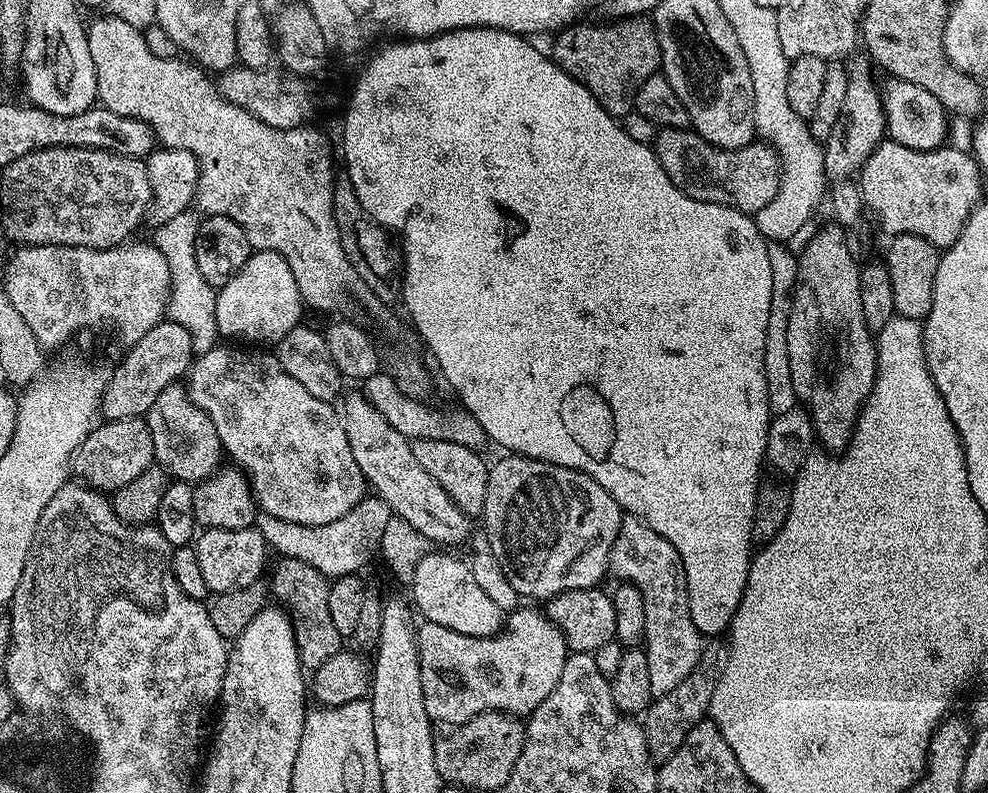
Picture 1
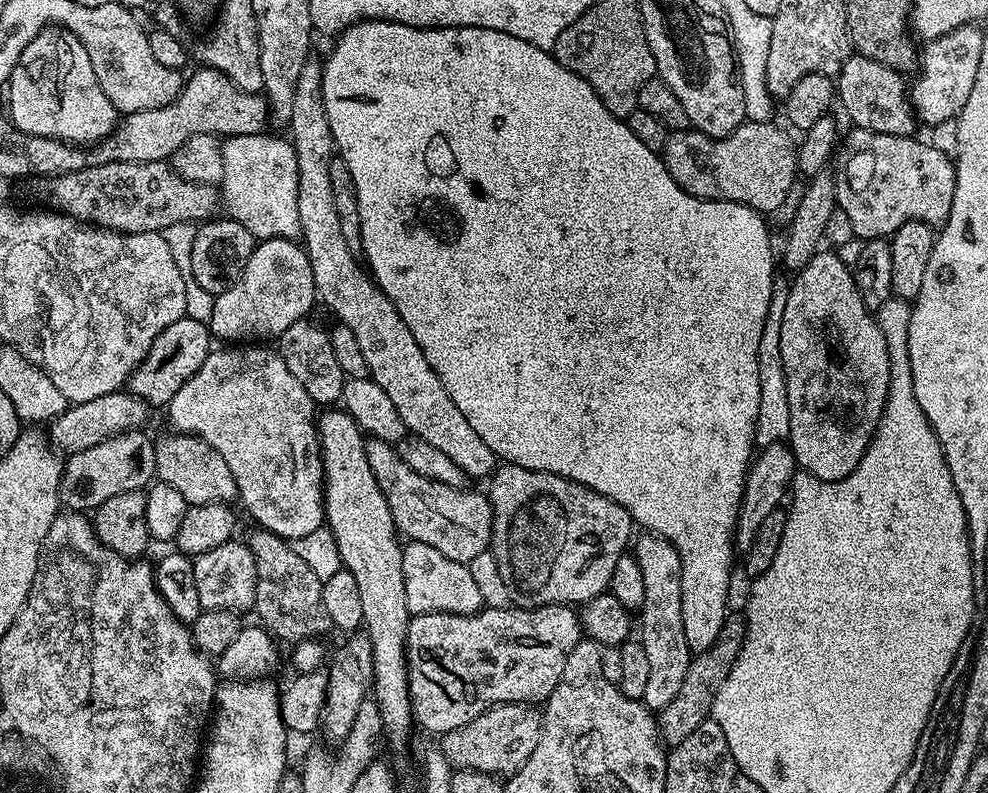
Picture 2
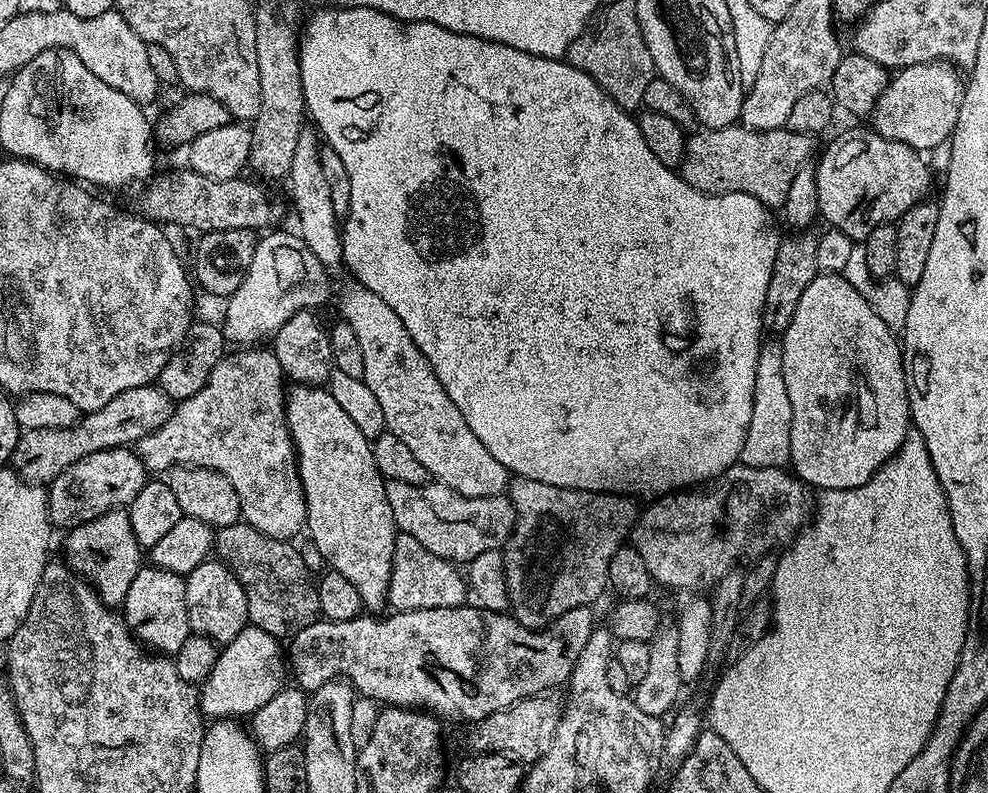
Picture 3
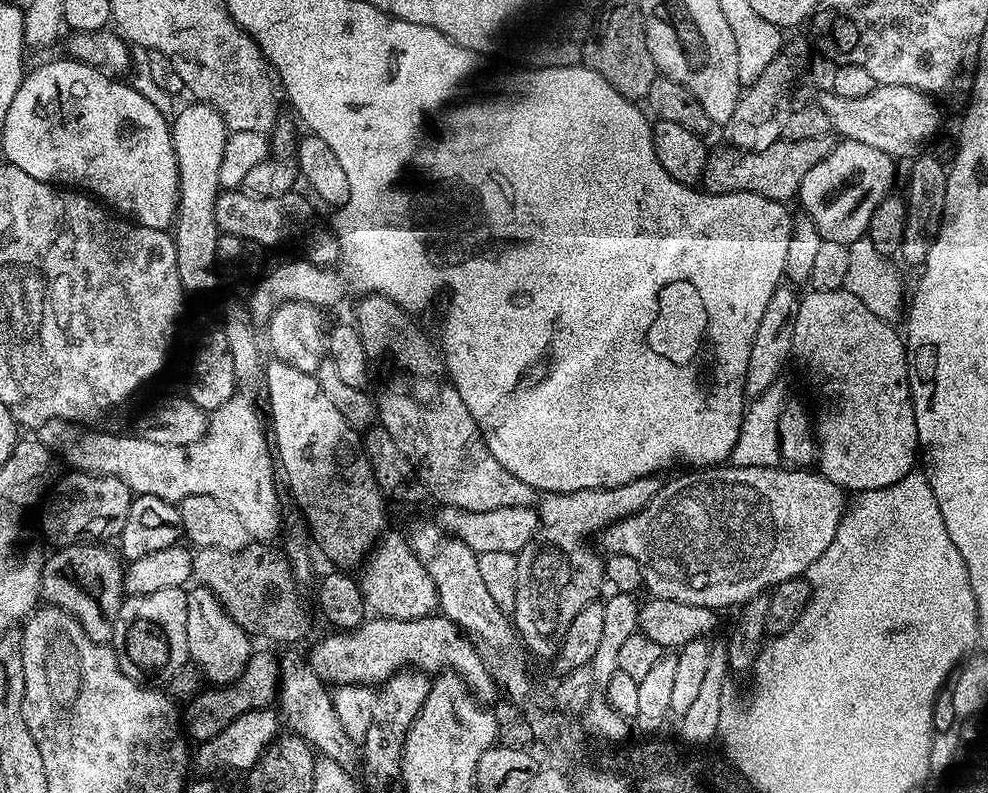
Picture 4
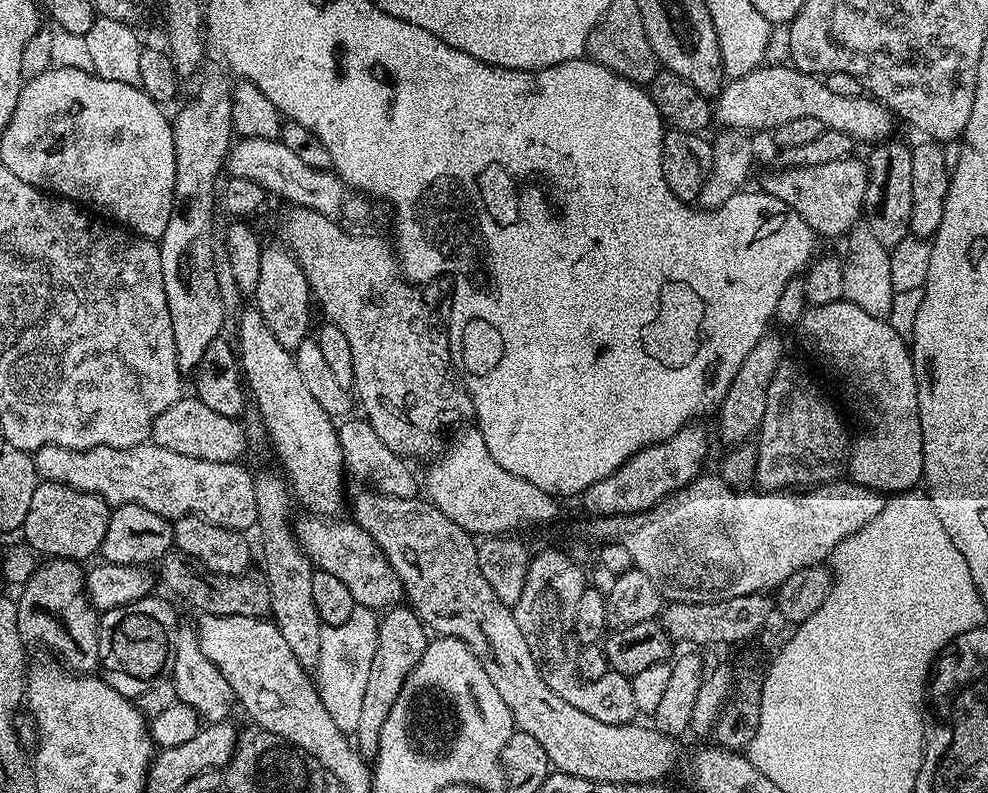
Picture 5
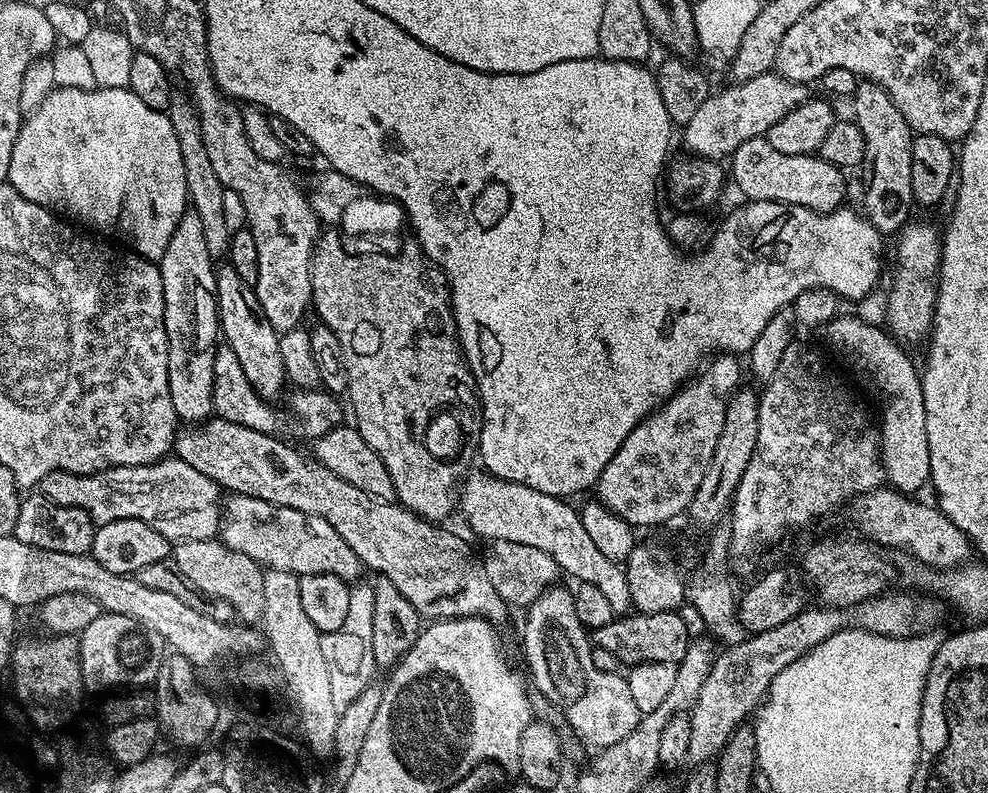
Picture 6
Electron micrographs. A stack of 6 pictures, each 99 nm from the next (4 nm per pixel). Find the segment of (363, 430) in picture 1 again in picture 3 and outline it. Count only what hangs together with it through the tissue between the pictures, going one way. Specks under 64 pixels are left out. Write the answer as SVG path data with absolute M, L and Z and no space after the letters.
M389 480L386 483L386 498L390 498L394 522L403 535L418 538L430 554L438 554L438 558L450 560L457 566L467 565L469 560L478 558L478 554L486 554L486 550L503 549L516 521L512 503L504 494L470 498L444 484L407 484Z

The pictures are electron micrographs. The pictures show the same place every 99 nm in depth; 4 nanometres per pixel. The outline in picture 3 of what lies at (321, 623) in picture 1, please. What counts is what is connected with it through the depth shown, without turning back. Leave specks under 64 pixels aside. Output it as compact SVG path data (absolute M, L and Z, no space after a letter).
M237 522L225 528L217 528L215 533L215 555L227 564L242 582L248 603L248 619L253 625L268 631L269 634L277 638L291 638L298 630L310 626L318 619L320 603L318 602L314 576L304 565L299 547L291 548L293 545L289 541L270 538L246 522Z

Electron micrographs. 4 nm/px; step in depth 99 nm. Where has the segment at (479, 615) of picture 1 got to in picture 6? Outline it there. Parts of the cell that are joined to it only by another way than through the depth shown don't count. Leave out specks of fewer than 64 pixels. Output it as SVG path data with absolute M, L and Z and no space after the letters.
M232 494L223 505L218 536L226 546L230 546L230 550L238 550L238 554L246 554L246 558L254 558L254 562L265 569L288 571L299 577L334 574L349 582L361 579L362 565L358 554L350 550L350 546L342 540L342 534L338 534L326 518L318 518L302 510L274 506L270 502L262 502L262 498Z

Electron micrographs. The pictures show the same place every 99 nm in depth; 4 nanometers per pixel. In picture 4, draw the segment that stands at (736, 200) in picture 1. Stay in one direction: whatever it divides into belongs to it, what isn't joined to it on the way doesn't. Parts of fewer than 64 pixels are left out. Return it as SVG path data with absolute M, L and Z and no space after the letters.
M829 134L818 138L798 138L797 140L776 140L766 150L744 152L740 148L723 146L709 151L704 166L703 187L709 192L753 192L762 194L762 198L788 202L799 193L802 178L813 166L818 166L830 150L838 143L835 135Z

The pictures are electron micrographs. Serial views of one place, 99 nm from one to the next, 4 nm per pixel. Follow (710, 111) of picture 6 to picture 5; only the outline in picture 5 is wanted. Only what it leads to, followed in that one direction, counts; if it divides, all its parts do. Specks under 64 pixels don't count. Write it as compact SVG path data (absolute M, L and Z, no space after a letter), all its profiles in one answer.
M772 64L756 68L737 80L728 80L714 100L714 120L724 130L771 130L793 118L818 118L825 128L846 134L853 142L883 142L893 135L894 113L868 94L846 98L833 94L819 75L802 72L795 66Z

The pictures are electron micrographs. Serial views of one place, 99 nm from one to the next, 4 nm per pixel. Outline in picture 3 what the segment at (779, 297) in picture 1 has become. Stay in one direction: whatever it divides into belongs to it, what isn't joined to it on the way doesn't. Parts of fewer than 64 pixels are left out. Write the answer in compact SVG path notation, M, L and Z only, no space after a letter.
M777 343L763 345L755 370L754 405L750 428L740 451L739 461L755 468L781 468L790 462L791 403L782 373L782 352Z

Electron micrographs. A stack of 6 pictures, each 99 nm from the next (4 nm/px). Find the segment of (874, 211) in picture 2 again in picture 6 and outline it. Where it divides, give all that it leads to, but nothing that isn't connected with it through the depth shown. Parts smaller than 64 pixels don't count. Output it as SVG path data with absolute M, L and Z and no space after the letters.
M763 136L750 138L738 146L738 150L730 157L732 172L730 168L730 180L742 190L742 194L748 200L773 200L779 204L797 204L806 206L815 212L835 212L837 208L845 203L845 177L841 169L836 168L830 162L820 159L819 155L810 156L787 156L774 150L770 142Z

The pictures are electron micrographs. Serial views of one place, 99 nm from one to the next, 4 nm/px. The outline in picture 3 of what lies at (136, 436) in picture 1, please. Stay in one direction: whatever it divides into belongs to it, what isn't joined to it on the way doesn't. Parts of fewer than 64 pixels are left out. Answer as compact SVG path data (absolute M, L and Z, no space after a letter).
M131 447L111 448L74 462L52 480L48 493L48 518L57 529L71 530L115 508L124 508L146 483L146 469Z

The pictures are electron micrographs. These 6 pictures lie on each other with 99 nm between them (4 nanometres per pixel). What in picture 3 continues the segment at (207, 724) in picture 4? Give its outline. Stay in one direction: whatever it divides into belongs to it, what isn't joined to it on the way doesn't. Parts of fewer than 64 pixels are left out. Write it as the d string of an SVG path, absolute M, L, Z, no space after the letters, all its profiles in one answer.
M249 624L238 637L223 645L215 664L198 692L198 707L210 720L241 718L261 709L285 687L288 666L281 641L260 627Z

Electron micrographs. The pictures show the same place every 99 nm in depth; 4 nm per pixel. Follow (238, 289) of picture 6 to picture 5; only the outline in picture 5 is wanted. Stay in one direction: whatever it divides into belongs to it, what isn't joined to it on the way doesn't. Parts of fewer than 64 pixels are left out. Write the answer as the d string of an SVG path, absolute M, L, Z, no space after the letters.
M245 307L235 324L234 342L238 347L240 370L246 381L247 391L251 399L252 396L256 399L256 408L264 419L262 428L270 444L272 440L277 458L284 463L283 475L290 485L295 503L300 503L305 513L325 518L335 517L336 511L346 504L346 469L333 417L328 416L322 406L318 406L318 401L314 394L310 394L310 389L306 387L306 381L298 370L295 355L286 346L282 346L278 338L274 338L259 308Z

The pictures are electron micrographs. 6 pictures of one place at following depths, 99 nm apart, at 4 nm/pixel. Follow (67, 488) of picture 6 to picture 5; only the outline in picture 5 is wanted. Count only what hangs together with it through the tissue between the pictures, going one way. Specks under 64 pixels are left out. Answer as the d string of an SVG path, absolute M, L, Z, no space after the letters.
M149 442L133 448L115 448L114 446L98 446L86 450L74 450L62 446L42 446L34 454L36 474L41 481L49 480L55 484L65 484L83 492L92 492L101 496L109 505L141 504L146 510L154 510L154 514L162 514L162 518L178 521L183 516L200 516L223 528L245 530L252 528L256 522L255 479L253 473L243 468L243 463L206 462L198 458L186 458L186 454L174 454L174 450L158 448Z

